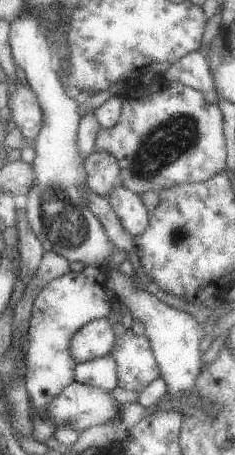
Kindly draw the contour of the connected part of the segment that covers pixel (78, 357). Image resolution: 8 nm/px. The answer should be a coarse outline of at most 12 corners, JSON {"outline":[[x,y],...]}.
{"outline":[[106,317],[72,334],[75,364],[109,354],[114,340]]}

